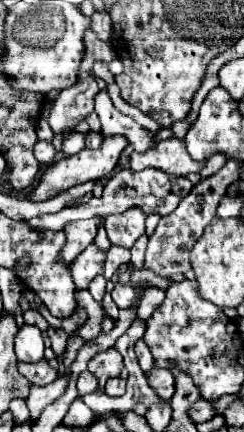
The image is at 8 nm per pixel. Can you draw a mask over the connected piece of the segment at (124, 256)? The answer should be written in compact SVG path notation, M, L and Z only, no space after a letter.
M111 247L107 251L107 261L105 261L105 279L111 281L113 273L121 267L121 265L127 265L131 259L131 253L129 249L121 249L121 247Z

